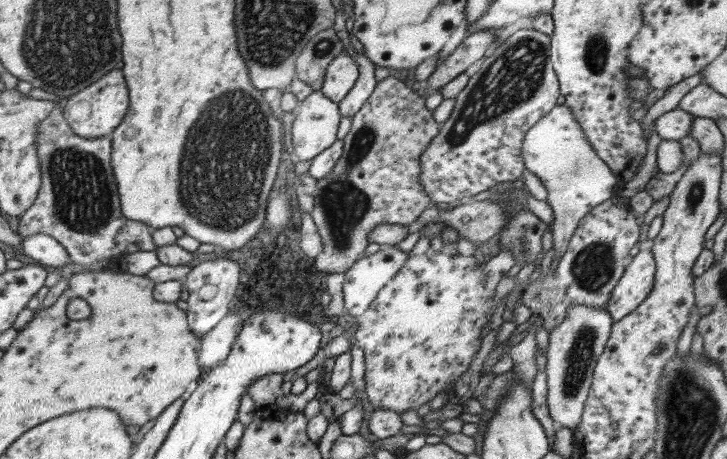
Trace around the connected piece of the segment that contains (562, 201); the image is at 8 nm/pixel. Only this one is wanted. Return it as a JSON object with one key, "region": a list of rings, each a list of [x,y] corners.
{"region":[[[565,105],[555,106],[548,112],[546,116],[540,117],[540,120],[532,126],[532,129],[526,133],[522,142],[522,156],[524,159],[525,168],[531,170],[538,178],[541,178],[542,184],[545,186],[548,205],[552,208],[555,219],[553,221],[553,258],[560,258],[568,250],[568,245],[578,226],[581,218],[592,208],[596,208],[609,200],[615,190],[617,183],[615,174],[611,171],[607,162],[604,162],[588,143],[582,127],[578,125],[578,121],[574,118],[570,108]]]}

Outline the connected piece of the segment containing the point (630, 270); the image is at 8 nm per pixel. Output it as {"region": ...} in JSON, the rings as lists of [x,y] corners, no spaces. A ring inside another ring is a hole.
{"region":[[[644,246],[628,265],[612,289],[608,307],[613,320],[620,320],[636,310],[652,292],[656,276],[656,261],[650,247]]]}

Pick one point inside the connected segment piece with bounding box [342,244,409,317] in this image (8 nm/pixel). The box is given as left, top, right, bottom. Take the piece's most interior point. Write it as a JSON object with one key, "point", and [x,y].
{"point":[368,275]}

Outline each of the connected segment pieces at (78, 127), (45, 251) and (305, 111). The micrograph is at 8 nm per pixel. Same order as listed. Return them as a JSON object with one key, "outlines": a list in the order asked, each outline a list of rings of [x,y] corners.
{"outlines":[[[[112,70],[102,79],[96,80],[90,87],[68,97],[66,107],[63,109],[64,118],[72,131],[78,137],[98,139],[112,132],[120,125],[124,115],[128,112],[129,92],[122,70]]],[[[36,233],[21,240],[21,252],[44,264],[48,270],[55,268],[69,269],[72,262],[66,249],[50,235]]],[[[313,91],[299,103],[292,126],[293,161],[306,162],[336,143],[341,121],[338,103]]]]}

